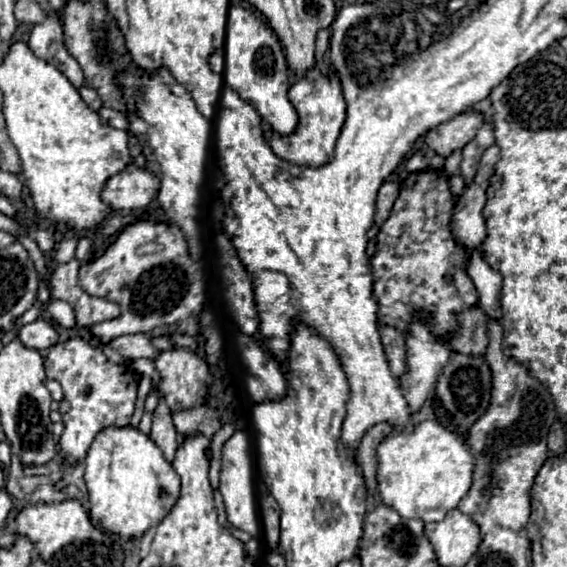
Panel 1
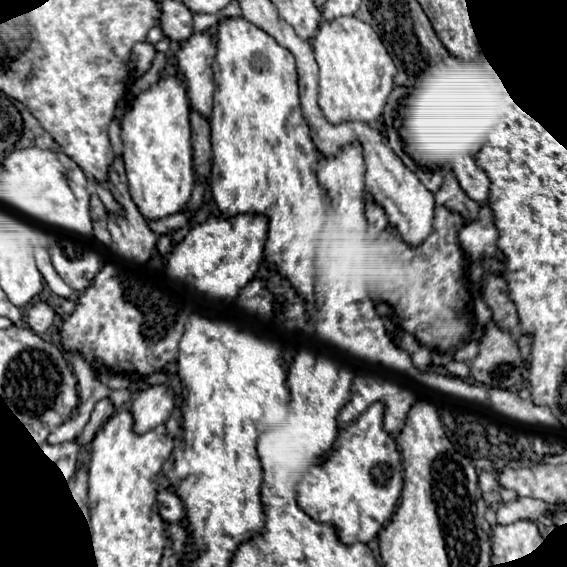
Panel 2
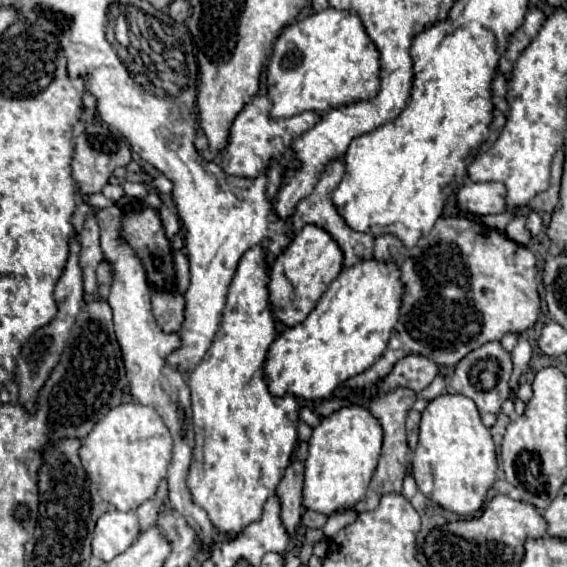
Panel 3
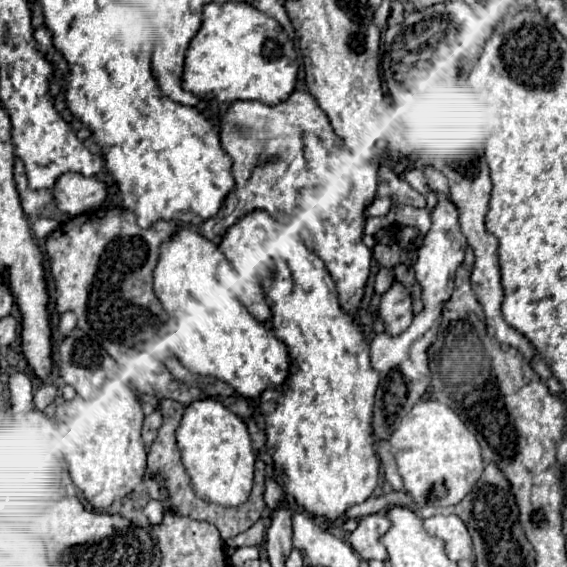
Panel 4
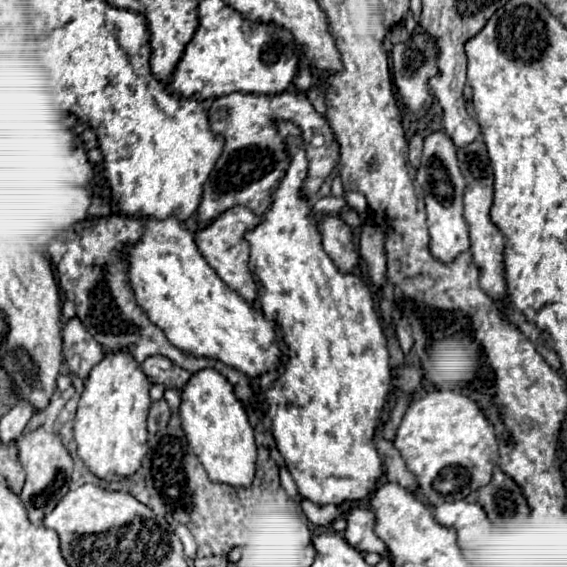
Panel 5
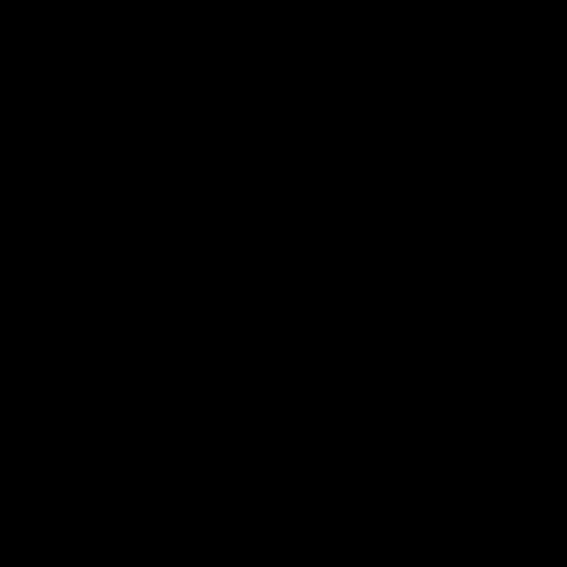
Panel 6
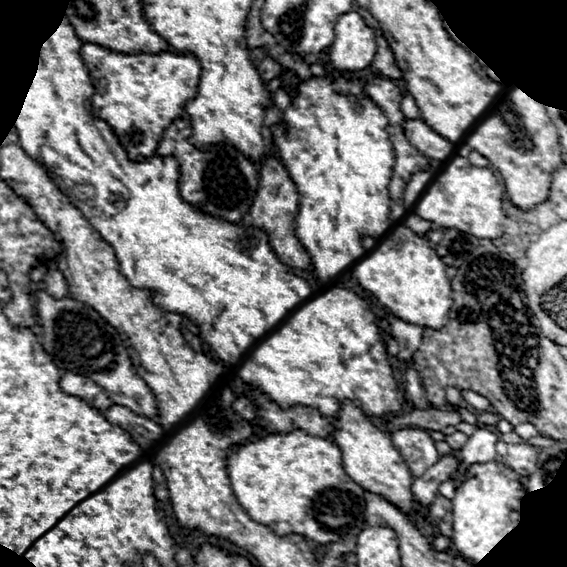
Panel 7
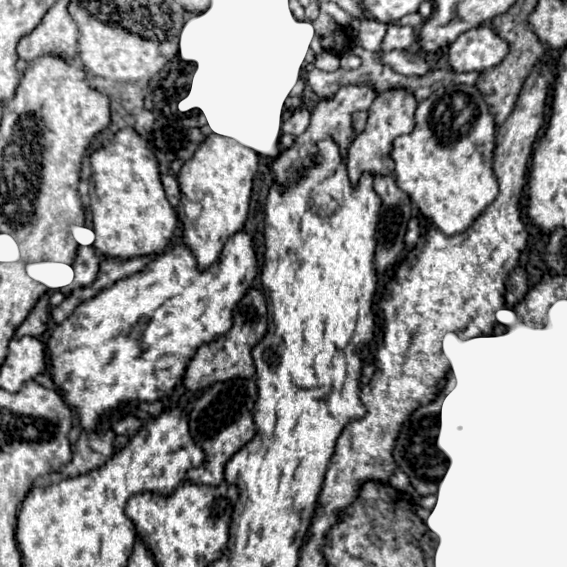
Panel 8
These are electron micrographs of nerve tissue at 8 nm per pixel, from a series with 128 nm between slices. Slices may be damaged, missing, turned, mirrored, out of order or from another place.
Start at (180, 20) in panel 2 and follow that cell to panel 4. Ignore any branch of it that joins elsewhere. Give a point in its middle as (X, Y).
(293, 563)

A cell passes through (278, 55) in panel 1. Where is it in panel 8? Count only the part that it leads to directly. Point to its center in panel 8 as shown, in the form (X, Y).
(187, 532)

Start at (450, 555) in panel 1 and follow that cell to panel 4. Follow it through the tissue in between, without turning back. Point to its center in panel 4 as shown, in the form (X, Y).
(457, 545)

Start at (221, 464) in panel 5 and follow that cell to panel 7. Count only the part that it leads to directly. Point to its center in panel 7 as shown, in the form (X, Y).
(391, 262)

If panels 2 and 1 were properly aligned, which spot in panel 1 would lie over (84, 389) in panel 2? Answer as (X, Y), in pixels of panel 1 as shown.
(48, 252)

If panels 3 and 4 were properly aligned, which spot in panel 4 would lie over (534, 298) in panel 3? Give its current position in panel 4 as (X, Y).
(37, 293)

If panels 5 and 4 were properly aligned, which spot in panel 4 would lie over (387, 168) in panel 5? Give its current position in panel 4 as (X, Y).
(383, 179)

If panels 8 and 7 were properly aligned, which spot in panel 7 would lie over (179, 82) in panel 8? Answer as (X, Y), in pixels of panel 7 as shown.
(500, 290)

